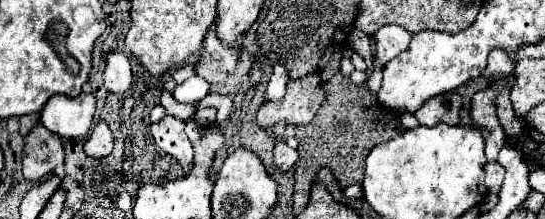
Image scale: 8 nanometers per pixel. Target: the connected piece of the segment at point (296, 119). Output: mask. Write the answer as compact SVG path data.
M309 75L291 79L287 85L287 93L279 101L265 101L257 111L257 123L263 129L273 127L279 121L287 125L307 125L325 99L325 91L321 87L321 75Z

